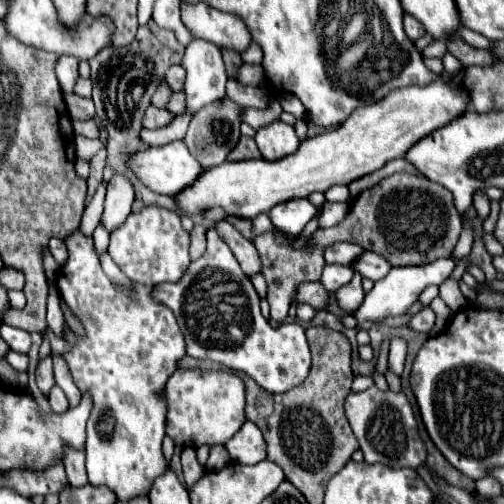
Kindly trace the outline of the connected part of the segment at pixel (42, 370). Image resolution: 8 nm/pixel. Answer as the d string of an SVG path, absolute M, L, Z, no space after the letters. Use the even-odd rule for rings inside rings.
M50 355L38 363L36 381L38 381L38 387L42 389L42 393L44 393L44 395L48 395L50 387L54 385L54 375L52 375L52 359L50 359Z

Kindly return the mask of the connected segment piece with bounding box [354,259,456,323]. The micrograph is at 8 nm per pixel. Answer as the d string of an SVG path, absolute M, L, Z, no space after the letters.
M436 259L432 263L424 263L424 265L408 265L408 267L392 267L392 271L374 283L372 291L366 293L362 305L356 309L356 321L364 323L364 321L382 321L386 317L402 317L406 315L406 311L416 303L418 295L424 291L424 287L428 285L440 285L442 281L448 279L448 275L454 271L454 263L452 259Z

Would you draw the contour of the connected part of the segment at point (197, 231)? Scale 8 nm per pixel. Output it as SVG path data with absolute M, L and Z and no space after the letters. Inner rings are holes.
M195 225L190 232L190 259L196 261L206 251L206 229L204 226Z

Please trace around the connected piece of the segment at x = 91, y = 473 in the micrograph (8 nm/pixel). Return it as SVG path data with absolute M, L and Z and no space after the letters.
M74 231L70 237L66 237L66 247L68 261L58 273L58 289L62 293L62 299L84 323L86 337L78 337L66 327L66 341L74 343L74 349L66 353L64 359L72 371L78 389L88 391L94 397L94 409L88 419L88 437L86 437L88 483L106 485L116 493L116 499L120 503L128 503L134 497L146 495L154 479L168 471L168 461L162 453L164 421L166 421L166 405L162 401L162 389L168 377L176 371L176 361L186 355L184 337L178 329L174 313L166 305L152 301L150 297L152 287L134 285L134 293L126 295L110 283L110 279L104 275L100 267L90 237L84 237L80 231Z

